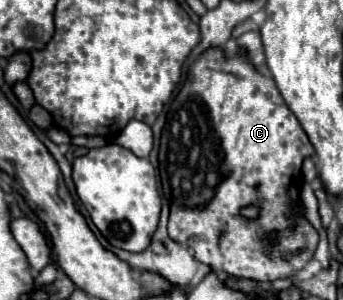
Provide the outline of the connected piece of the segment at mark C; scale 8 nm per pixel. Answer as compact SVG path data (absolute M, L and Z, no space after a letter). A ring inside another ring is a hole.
M221 47L205 51L205 55L201 55L201 59L195 59L189 67L181 91L169 105L167 121L161 133L159 175L163 193L171 201L169 237L181 245L195 249L197 259L207 263L209 267L227 271L241 279L273 281L299 273L313 259L313 251L317 247L317 231L305 219L299 219L297 231L289 231L287 209L289 203L299 197L303 185L301 165L307 157L313 155L315 149L307 133L283 101L275 81L271 77L265 77L251 63L245 49L239 49L235 55L227 55ZM249 203L261 207L261 217L255 223L249 223L239 215L239 209ZM269 231L281 233L275 247L261 241Z

